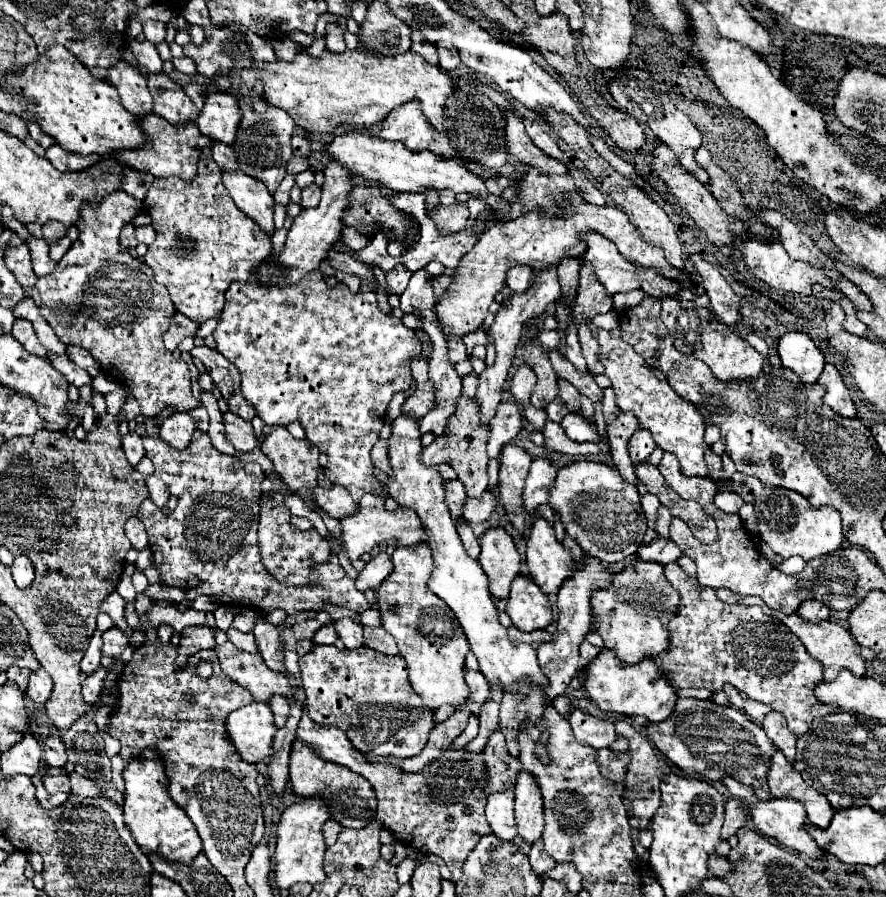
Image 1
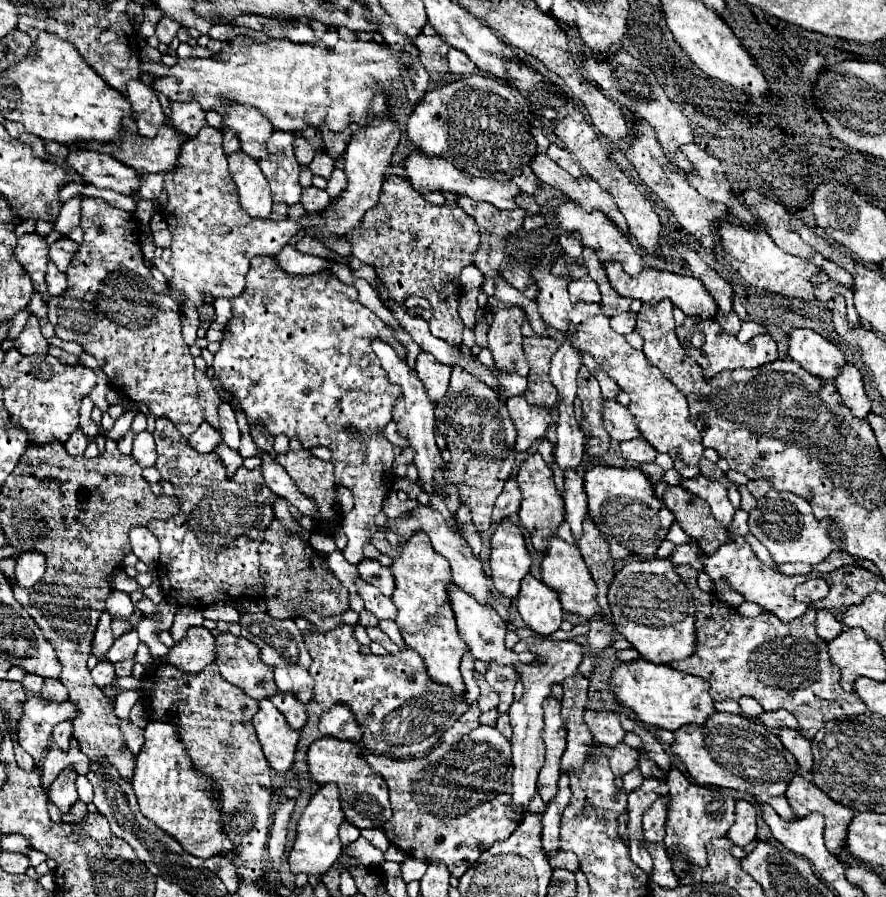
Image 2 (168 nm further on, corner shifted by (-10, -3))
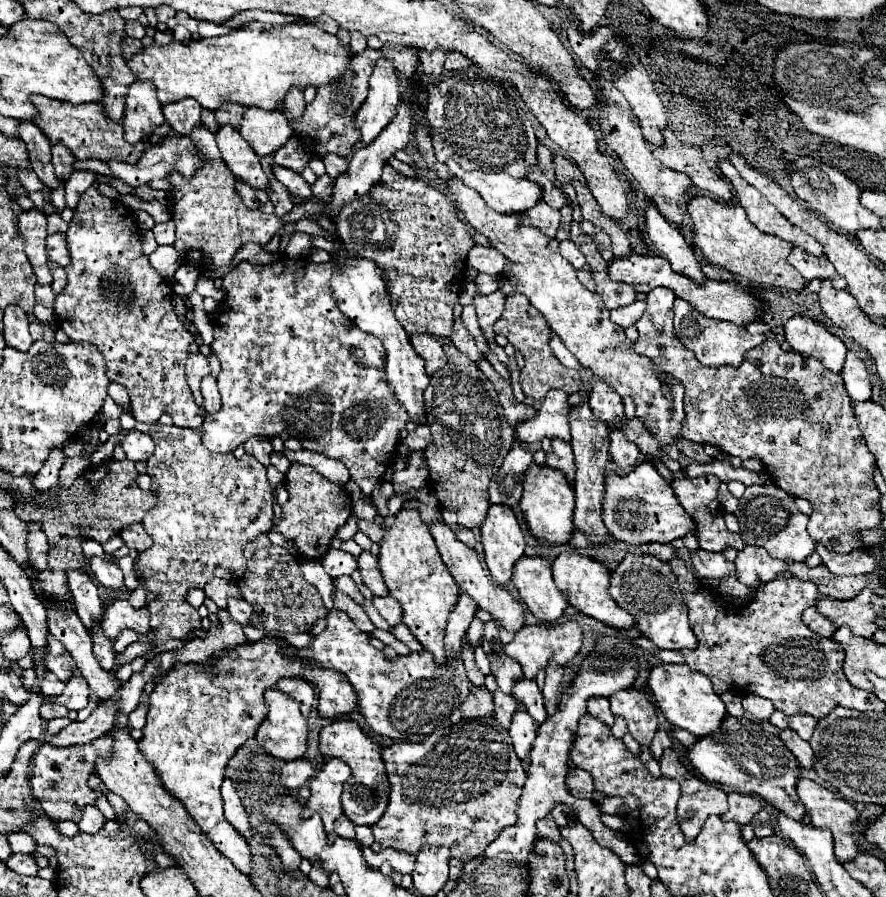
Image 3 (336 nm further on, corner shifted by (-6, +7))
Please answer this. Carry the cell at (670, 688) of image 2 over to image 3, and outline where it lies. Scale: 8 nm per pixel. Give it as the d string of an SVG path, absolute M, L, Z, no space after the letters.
M685 664L653 666L649 670L647 686L649 686L649 692L653 694L653 698L657 700L657 706L663 712L663 716L667 718L667 722L677 728L689 730L695 736L707 736L707 734L715 732L715 728L719 728L721 720L727 716L725 704L715 694L711 680L705 674L691 672L691 668Z

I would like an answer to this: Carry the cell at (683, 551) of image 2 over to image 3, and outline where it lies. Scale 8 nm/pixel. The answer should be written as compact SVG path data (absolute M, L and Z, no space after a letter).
M701 548L691 552L691 566L699 578L723 578L735 574L733 562L727 562L721 552L707 552Z

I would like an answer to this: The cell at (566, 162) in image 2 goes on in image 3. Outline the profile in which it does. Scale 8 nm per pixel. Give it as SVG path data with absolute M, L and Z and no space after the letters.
M553 154L553 164L555 164L555 176L557 176L557 180L559 180L561 184L571 182L573 178L585 182L585 180L583 180L583 174L581 174L581 172L575 168L575 164L573 164L571 160L567 160L565 156Z

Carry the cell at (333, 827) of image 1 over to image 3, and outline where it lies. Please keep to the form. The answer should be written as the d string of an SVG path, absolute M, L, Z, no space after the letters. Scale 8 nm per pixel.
M343 814L343 816L339 816L337 820L335 820L335 832L337 832L337 836L341 836L341 838L355 838L355 824Z

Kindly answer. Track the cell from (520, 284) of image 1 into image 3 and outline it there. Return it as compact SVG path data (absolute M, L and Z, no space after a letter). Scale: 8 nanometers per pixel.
M475 244L467 254L467 264L473 266L477 272L487 272L491 276L499 276L499 274L503 274L509 260L503 254L499 254L495 248L485 248L485 246Z

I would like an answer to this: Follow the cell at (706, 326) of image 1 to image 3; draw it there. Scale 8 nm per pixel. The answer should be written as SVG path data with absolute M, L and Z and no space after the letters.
M675 300L675 336L685 344L685 348L693 350L697 360L703 366L721 366L721 364L731 364L731 366L741 366L745 360L745 354L759 346L765 336L763 334L749 334L745 326L737 326L733 322L723 322L723 320L711 320L699 314L695 308L691 308L689 302L685 300Z

